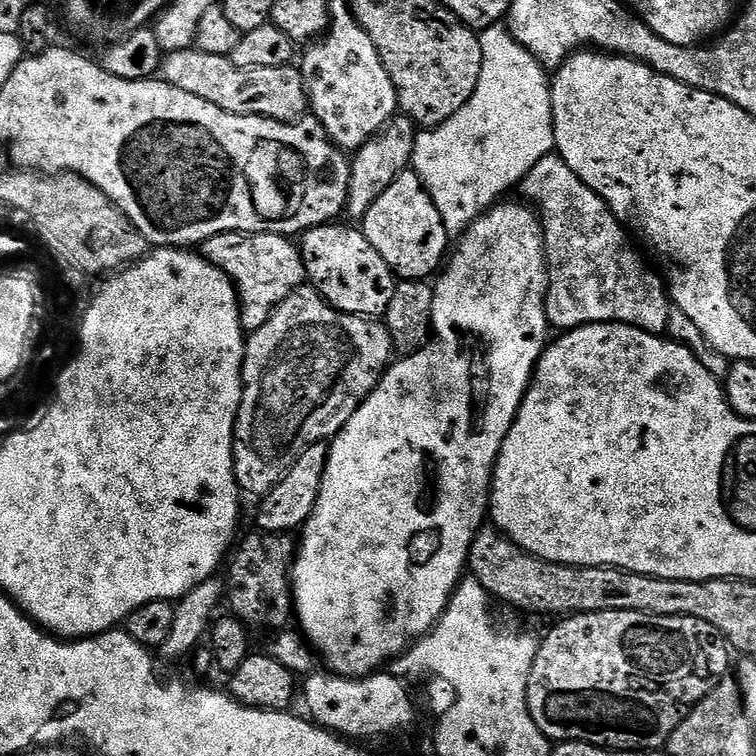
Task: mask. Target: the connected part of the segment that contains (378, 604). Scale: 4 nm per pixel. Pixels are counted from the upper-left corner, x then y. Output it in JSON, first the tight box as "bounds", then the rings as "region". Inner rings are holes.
{"bounds":[291,202,550,677],"region":[[[497,202],[462,233],[457,239],[460,241],[457,244],[455,241],[450,259],[435,277],[432,289],[434,338],[428,341],[428,345],[422,351],[397,359],[381,375],[380,383],[360,403],[344,429],[331,437],[326,474],[322,474],[322,490],[318,490],[318,502],[314,502],[314,510],[299,533],[296,563],[292,565],[291,574],[294,616],[297,621],[300,619],[299,631],[311,644],[312,651],[322,661],[323,667],[337,676],[366,677],[379,673],[385,665],[403,656],[420,637],[436,627],[450,598],[456,592],[456,585],[466,575],[470,546],[489,515],[492,471],[496,469],[500,447],[528,392],[532,373],[536,371],[536,363],[540,361],[540,355],[550,343],[550,325],[544,309],[544,297],[548,294],[548,260],[544,257],[544,227],[540,225],[539,215],[527,203],[508,203]]]}

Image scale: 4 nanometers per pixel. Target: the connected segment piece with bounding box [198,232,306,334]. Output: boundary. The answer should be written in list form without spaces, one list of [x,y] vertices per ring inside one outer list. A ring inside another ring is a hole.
[[[223,232],[204,241],[203,244],[199,245],[198,252],[205,260],[209,260],[215,268],[227,274],[235,284],[240,301],[240,325],[248,334],[266,326],[273,310],[291,292],[295,292],[297,288],[301,287],[306,280],[304,255],[300,253],[297,241],[273,232]]]

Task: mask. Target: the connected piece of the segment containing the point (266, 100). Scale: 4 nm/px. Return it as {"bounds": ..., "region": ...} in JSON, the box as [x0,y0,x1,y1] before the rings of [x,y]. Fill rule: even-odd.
{"bounds":[160,48,310,124],"region":[[[191,48],[169,53],[163,59],[160,74],[168,84],[195,94],[230,114],[261,116],[283,124],[295,124],[304,119],[310,108],[304,76],[296,66],[234,66],[229,57]]]}

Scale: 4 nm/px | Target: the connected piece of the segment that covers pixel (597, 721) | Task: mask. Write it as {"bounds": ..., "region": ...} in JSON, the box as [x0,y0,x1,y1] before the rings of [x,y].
{"bounds":[528,610,729,753],"region":[[[606,610],[577,612],[556,623],[542,636],[528,679],[528,709],[538,730],[553,742],[592,744],[613,753],[663,749],[692,708],[729,675],[728,641],[698,618]]]}

